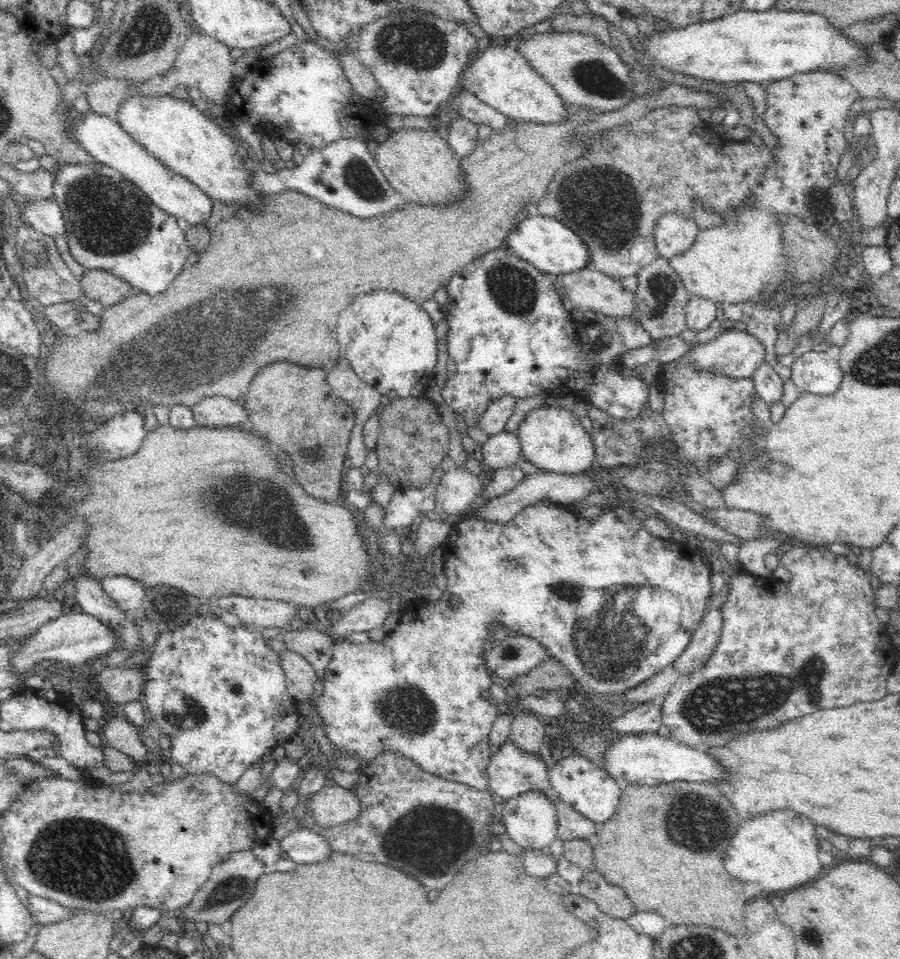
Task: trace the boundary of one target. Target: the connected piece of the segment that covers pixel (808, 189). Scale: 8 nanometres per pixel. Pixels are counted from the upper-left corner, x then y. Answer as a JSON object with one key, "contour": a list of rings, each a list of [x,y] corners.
{"contour":[[[828,70],[796,73],[779,81],[770,81],[764,87],[767,93],[767,110],[763,114],[763,120],[781,147],[772,148],[773,164],[754,184],[754,188],[750,188],[745,200],[752,201],[750,209],[737,210],[736,215],[730,215],[718,227],[699,230],[696,242],[688,250],[669,259],[673,271],[691,295],[700,295],[715,303],[733,305],[770,298],[776,294],[780,280],[795,280],[784,254],[784,229],[777,216],[794,215],[810,222],[812,215],[818,216],[829,210],[827,198],[830,194],[827,190],[836,182],[837,168],[847,144],[845,127],[853,116],[851,107],[859,97],[854,86]]]}

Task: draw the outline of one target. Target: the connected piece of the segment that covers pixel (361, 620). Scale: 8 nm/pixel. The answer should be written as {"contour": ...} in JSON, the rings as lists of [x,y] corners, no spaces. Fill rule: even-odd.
{"contour":[[[368,597],[362,604],[354,606],[348,612],[342,612],[342,618],[336,620],[327,632],[331,631],[343,639],[354,632],[368,632],[372,628],[382,627],[384,621],[395,610],[393,603],[380,598]]]}

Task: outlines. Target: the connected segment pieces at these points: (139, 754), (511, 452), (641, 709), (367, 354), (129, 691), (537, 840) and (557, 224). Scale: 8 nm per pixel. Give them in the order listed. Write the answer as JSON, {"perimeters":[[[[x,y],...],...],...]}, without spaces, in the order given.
{"perimeters":[[[[111,718],[101,729],[107,744],[118,749],[136,762],[136,766],[145,764],[146,747],[141,741],[140,730],[122,718]]],[[[502,431],[489,435],[488,440],[481,446],[482,464],[486,469],[510,468],[517,466],[522,460],[522,449],[519,435]]],[[[652,701],[639,703],[634,710],[608,720],[608,725],[618,733],[657,733],[662,726],[662,706]]],[[[372,292],[366,296],[358,296],[342,314],[338,324],[338,342],[342,354],[349,360],[354,373],[368,383],[381,395],[392,400],[399,399],[413,403],[424,396],[428,384],[435,381],[436,366],[436,325],[428,312],[420,308],[420,304],[394,292]]],[[[105,667],[98,676],[98,682],[110,700],[125,705],[138,700],[145,684],[144,669]]],[[[544,791],[523,792],[522,794],[505,799],[499,803],[502,811],[504,826],[506,832],[516,844],[519,844],[524,850],[550,847],[550,844],[559,838],[557,835],[558,815],[554,801]]],[[[538,214],[535,217],[523,218],[518,228],[509,232],[505,247],[526,262],[533,264],[541,271],[553,275],[563,275],[575,270],[591,268],[588,247],[570,228],[555,218],[546,218]]]]}

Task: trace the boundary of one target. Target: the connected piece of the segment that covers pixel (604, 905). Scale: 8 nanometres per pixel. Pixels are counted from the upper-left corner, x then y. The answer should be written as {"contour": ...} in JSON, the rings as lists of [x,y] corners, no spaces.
{"contour":[[[586,871],[578,884],[578,893],[593,900],[598,908],[610,916],[627,919],[637,908],[621,886],[610,884],[598,871]]]}

